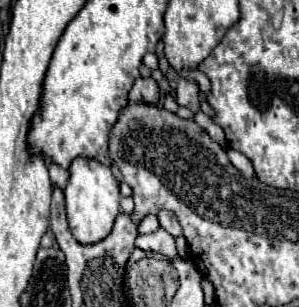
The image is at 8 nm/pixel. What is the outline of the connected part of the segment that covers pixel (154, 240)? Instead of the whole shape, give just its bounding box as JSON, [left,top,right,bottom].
[136,229,182,259]

